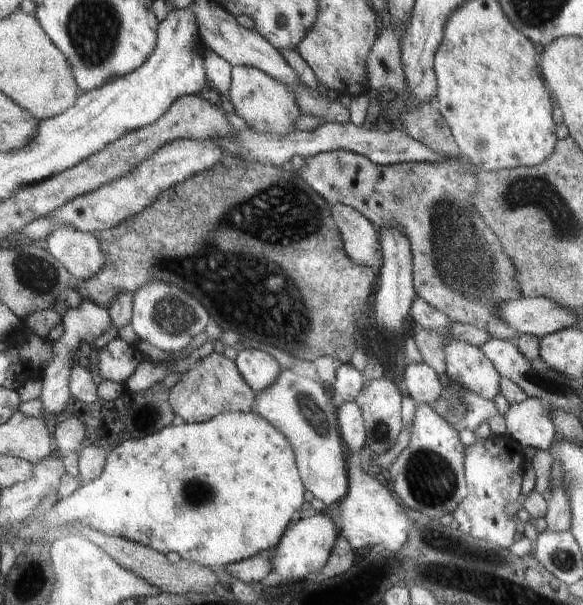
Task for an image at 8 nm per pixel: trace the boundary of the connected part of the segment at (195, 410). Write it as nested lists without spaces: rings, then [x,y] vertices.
[[[213,351],[171,389],[170,405],[188,424],[205,423],[226,411],[252,411],[256,394],[238,364],[223,353]]]

